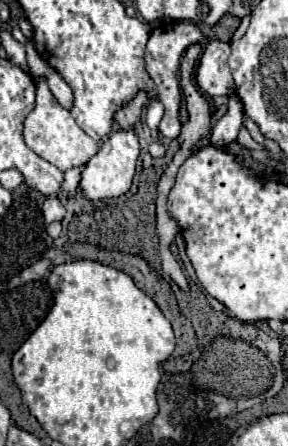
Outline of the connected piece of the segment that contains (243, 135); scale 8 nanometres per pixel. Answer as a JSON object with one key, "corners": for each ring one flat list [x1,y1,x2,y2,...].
{"corners":[[245,127,241,128,236,141,238,141,240,145,244,145,244,147,252,149,252,151,262,151,262,149,264,149,264,145,256,143,256,141,252,139,249,131]]}

